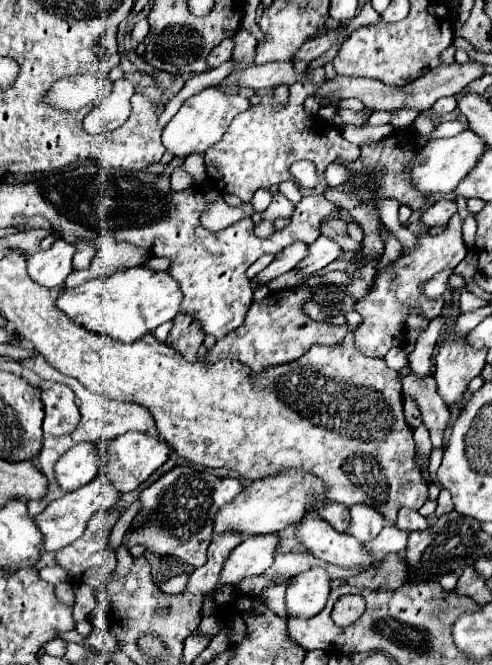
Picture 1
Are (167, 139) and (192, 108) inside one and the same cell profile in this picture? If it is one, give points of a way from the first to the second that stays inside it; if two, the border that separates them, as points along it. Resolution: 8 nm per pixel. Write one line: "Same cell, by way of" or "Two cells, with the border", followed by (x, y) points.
Same cell, by way of (186, 127)

